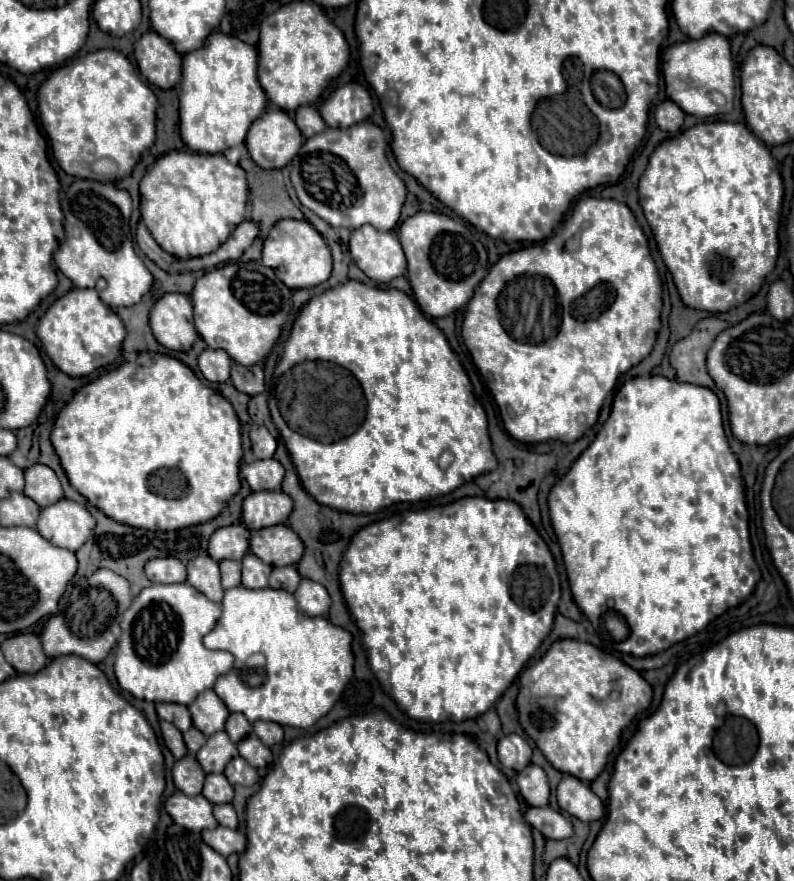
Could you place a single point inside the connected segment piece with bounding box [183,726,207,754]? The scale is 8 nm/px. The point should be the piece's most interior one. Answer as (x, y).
(194, 739)

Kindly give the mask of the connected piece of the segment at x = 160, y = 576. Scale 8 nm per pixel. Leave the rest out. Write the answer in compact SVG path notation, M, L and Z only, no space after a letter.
M163 556L147 562L145 574L155 584L173 584L173 582L185 582L187 570L181 560L175 560L173 556Z

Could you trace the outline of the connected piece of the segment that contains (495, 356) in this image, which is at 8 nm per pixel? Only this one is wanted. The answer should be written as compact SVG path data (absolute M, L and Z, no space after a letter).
M583 195L576 201L571 216L563 222L563 226L557 230L555 236L545 240L545 244L537 244L531 248L504 254L490 267L487 276L483 278L483 282L475 290L473 298L469 300L467 314L463 318L463 326L461 326L461 336L473 356L473 362L477 364L481 376L487 380L487 386L499 406L501 420L503 420L507 432L515 440L521 440L527 444L545 442L545 440L575 442L583 436L583 432L587 428L591 428L597 422L604 401L621 388L631 366L639 364L651 352L651 348L657 340L657 332L661 328L661 320L659 320L661 308L663 308L661 280L659 280L655 262L651 258L647 238L645 238L641 226L637 224L633 212L629 210L629 206L609 198Z

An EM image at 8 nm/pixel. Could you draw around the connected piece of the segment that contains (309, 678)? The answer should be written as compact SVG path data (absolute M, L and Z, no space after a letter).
M235 586L225 590L221 616L215 628L203 636L203 644L211 650L227 650L235 656L233 668L215 682L217 696L227 704L229 712L243 712L247 720L271 720L281 726L309 728L323 718L339 700L343 688L353 676L353 634L335 626L325 616L307 616L293 594L275 588L245 588Z

